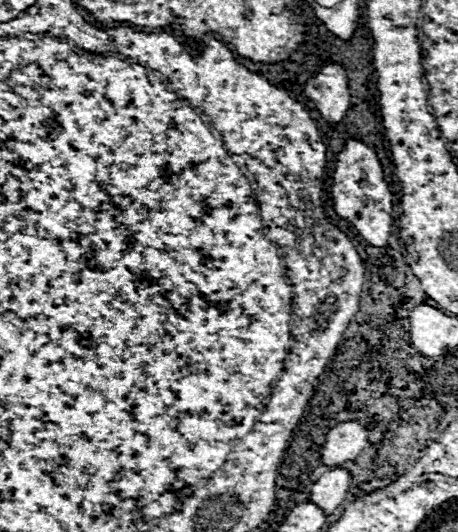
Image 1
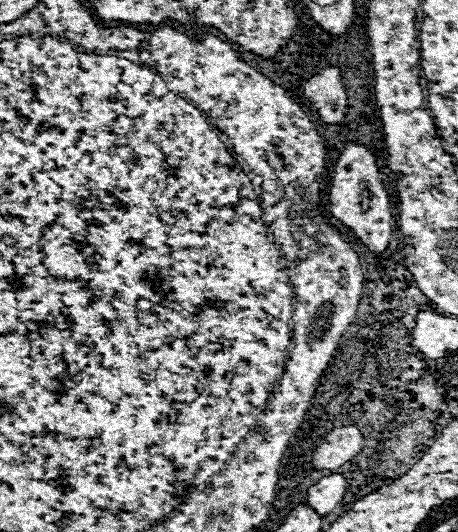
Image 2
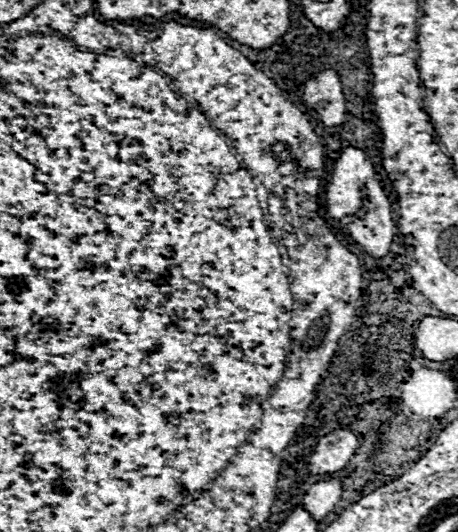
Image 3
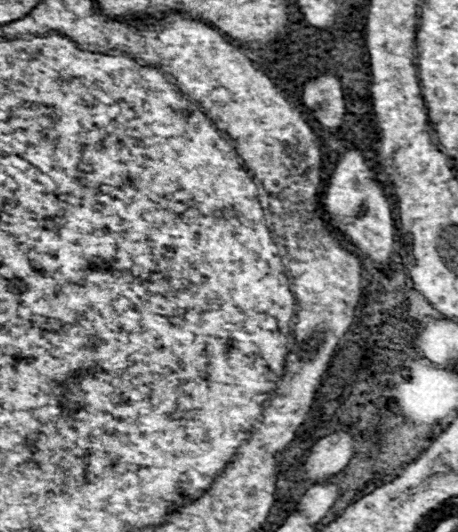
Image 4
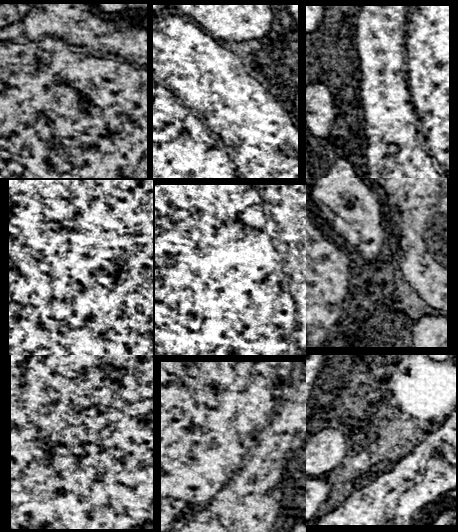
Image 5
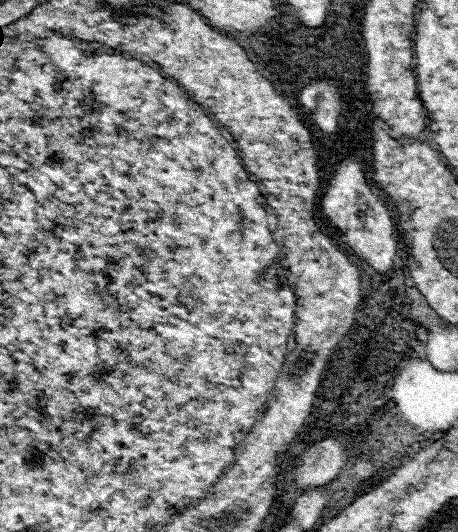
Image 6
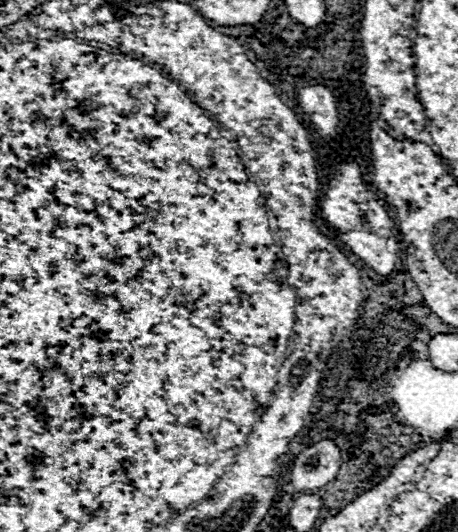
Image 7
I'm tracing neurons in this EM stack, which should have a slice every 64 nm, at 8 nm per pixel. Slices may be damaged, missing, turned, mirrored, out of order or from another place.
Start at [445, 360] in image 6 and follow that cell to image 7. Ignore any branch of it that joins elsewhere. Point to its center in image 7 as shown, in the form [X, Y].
[452, 353]

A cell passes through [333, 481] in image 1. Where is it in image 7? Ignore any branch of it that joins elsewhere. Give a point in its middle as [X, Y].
[303, 516]

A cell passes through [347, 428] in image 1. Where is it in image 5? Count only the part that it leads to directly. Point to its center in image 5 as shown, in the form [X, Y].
[326, 450]

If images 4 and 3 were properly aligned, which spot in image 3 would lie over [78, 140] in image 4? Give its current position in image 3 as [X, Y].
[78, 140]

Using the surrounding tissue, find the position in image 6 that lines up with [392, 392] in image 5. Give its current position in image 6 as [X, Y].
[395, 400]

